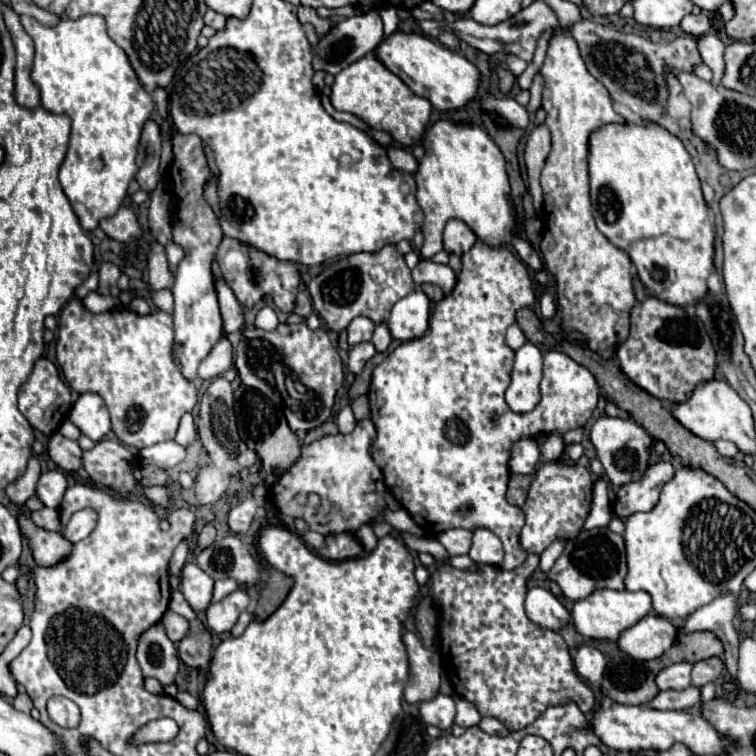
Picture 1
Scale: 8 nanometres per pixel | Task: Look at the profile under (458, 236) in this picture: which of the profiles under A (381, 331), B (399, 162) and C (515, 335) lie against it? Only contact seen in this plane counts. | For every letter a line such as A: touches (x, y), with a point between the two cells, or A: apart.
A: apart
B: apart
C: apart

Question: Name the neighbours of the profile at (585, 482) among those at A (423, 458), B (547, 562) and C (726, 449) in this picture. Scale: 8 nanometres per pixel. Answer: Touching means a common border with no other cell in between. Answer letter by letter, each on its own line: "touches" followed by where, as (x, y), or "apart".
A: touches (521, 529)
B: touches (552, 542)
C: apart

